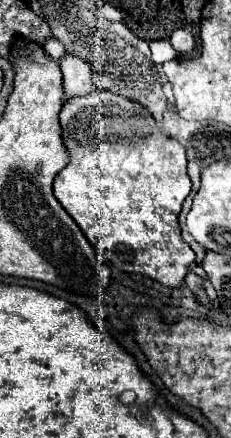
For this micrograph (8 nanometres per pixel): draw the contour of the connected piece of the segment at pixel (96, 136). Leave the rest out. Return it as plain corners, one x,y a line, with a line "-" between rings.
94,89
92,93
88,93
88,97
76,97
72,101
66,101
62,105
62,111
60,111
60,125
62,125
62,139
64,139
64,145
70,153
70,163
56,175
54,179
54,195
56,199
60,201
60,205
66,209
66,213
78,223
78,227
82,229
82,233
90,239
90,243
94,245
94,249
108,261
112,263
114,267
118,267
120,271
124,273
140,273
140,275
146,275
150,279
156,279
160,281
162,285
166,287
180,287
184,283
184,277
188,273
188,267
190,263
196,259
194,251
190,249
190,245
182,239
180,235
180,225
178,225
178,215
180,215
180,209
182,209
182,203
184,199
188,197
190,193
190,177
186,173
186,149
172,137
162,137
158,125
156,125
156,119
148,113
148,109
144,109
138,101
132,101
128,97
120,97
116,93
108,93
108,91
100,91
100,89

